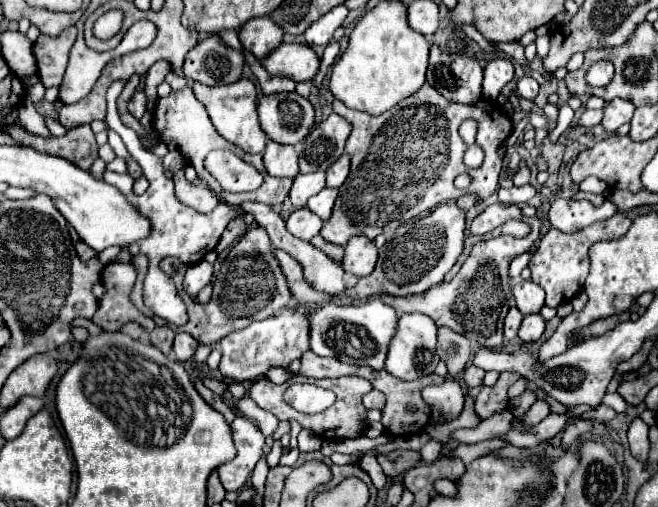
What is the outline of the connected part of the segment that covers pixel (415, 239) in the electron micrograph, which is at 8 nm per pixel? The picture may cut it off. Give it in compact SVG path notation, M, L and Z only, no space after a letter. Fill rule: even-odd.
M446 203L438 205L426 217L398 225L394 235L388 237L388 241L378 249L376 269L368 277L362 277L352 289L346 289L346 297L340 295L332 303L364 303L370 299L370 295L382 291L388 295L412 295L438 285L464 251L464 221L466 211L456 203Z

